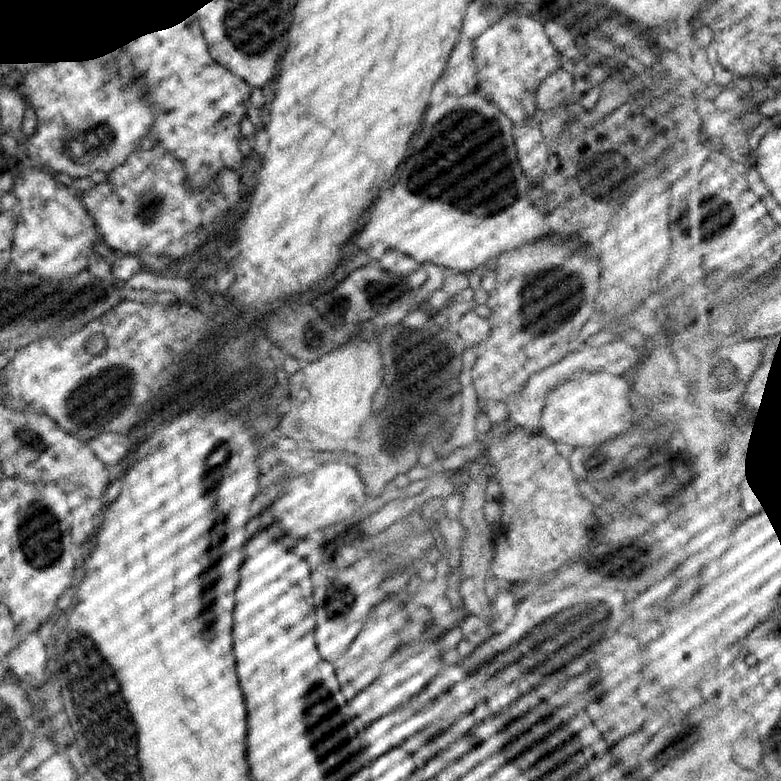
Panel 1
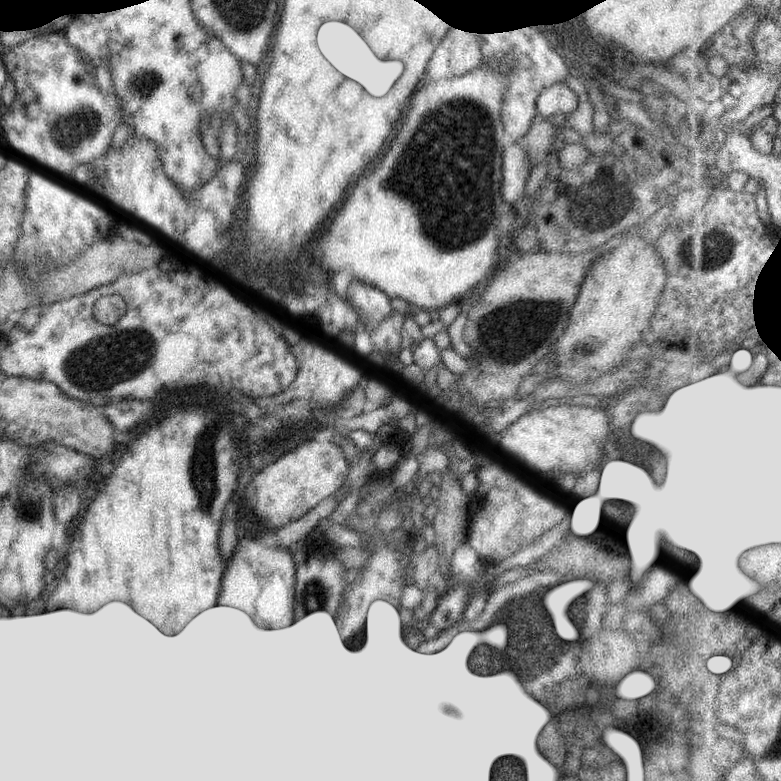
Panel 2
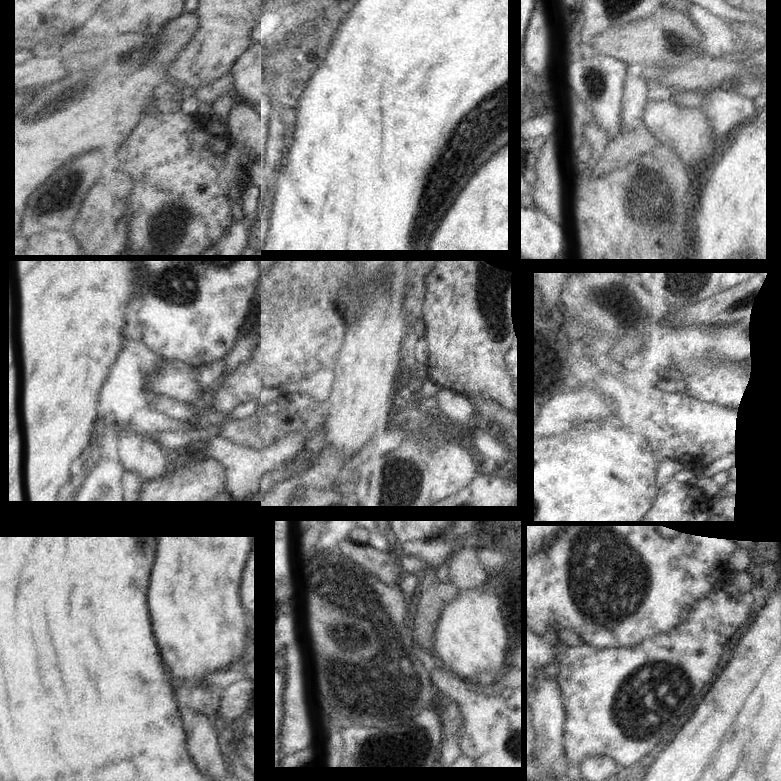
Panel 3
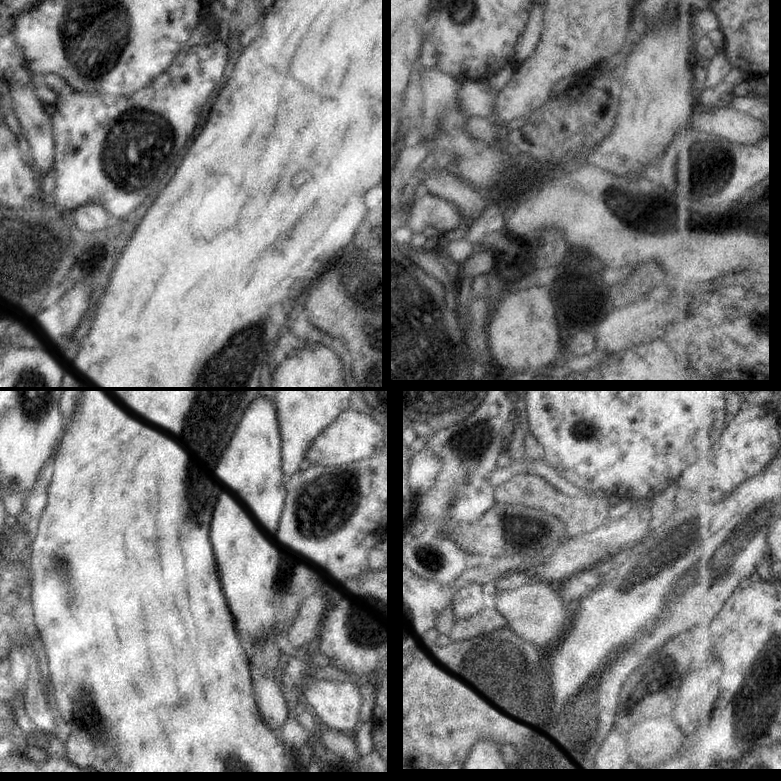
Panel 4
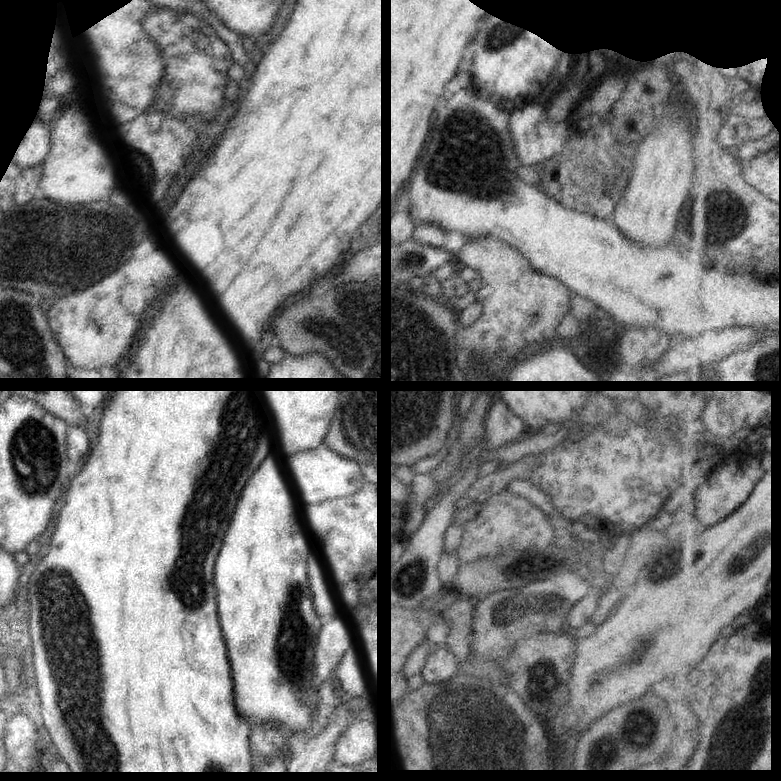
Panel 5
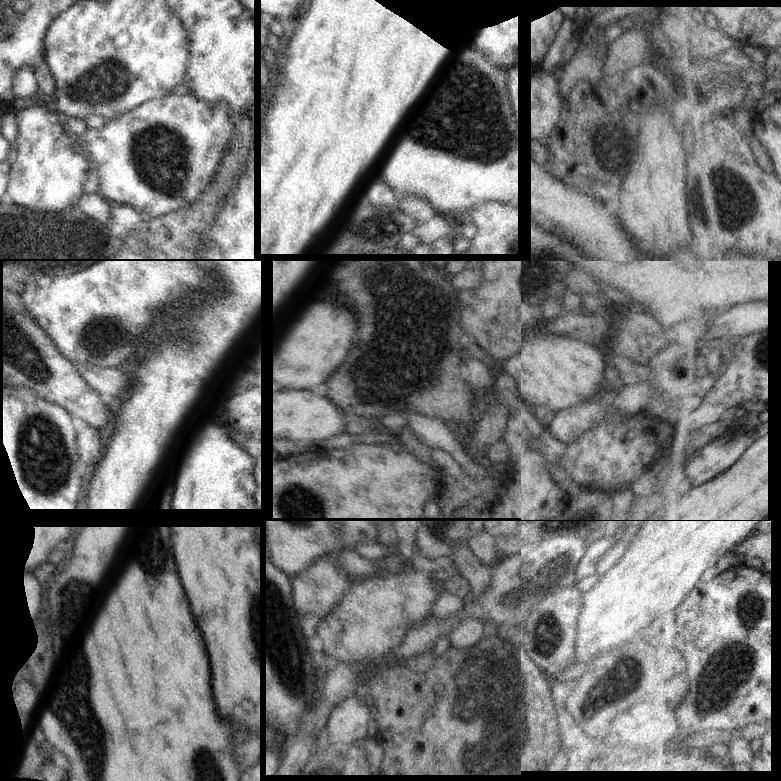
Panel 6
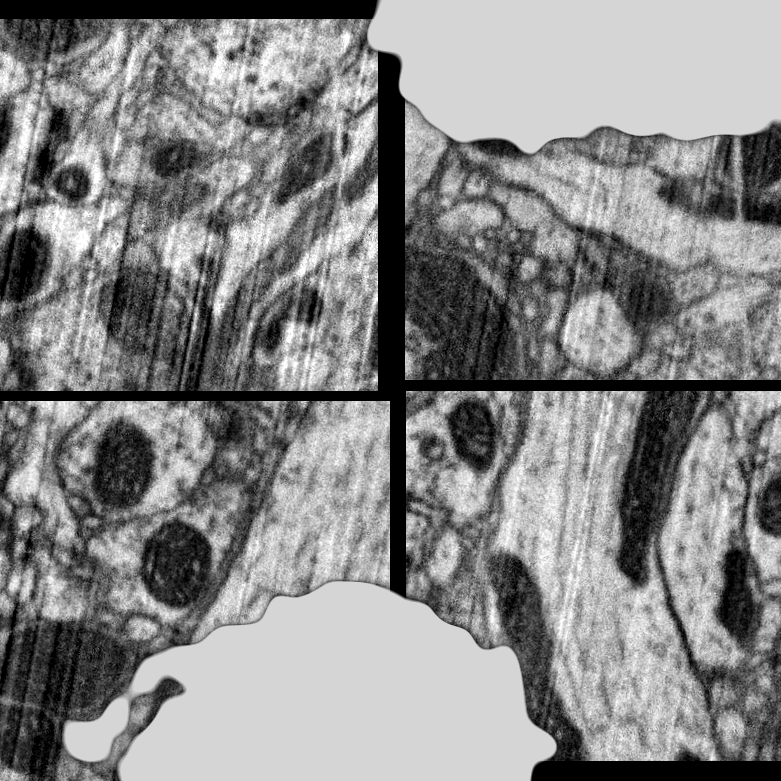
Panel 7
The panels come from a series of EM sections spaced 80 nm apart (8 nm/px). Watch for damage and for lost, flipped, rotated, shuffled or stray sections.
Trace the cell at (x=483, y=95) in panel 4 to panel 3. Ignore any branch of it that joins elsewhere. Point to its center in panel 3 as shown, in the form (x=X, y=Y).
(x=176, y=380)

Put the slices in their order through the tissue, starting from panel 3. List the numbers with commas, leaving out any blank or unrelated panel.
3, 4, 7, 5, 6, 1, 2

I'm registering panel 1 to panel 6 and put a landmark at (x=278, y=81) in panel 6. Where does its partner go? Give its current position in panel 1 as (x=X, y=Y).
(x=252, y=133)

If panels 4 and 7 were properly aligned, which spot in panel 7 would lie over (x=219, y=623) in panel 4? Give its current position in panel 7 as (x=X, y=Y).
(x=672, y=637)

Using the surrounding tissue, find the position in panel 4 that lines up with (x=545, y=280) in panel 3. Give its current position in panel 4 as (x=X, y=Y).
(x=574, y=205)

